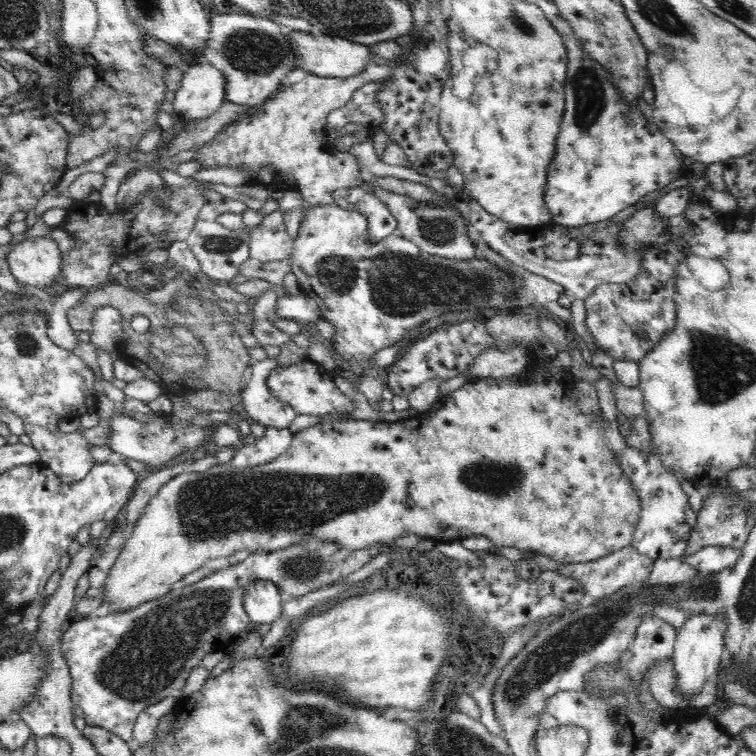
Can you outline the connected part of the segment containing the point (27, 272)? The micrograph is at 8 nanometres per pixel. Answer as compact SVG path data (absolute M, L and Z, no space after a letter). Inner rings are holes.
M26 237L7 253L6 260L17 282L30 286L54 286L63 253L54 239Z

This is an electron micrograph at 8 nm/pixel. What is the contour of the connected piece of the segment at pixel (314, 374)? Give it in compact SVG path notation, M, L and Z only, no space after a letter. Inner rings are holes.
M309 359L272 369L266 379L266 384L274 398L291 404L297 414L310 416L323 416L331 412L348 414L356 408L354 402L336 387L332 372Z

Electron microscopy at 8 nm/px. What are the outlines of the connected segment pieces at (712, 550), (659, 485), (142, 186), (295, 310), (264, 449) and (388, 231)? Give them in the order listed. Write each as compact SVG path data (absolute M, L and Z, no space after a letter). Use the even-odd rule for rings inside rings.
M708 546L687 557L686 561L700 573L718 573L732 568L740 556L740 552L730 546Z
M600 377L594 383L597 390L598 407L607 420L606 438L610 448L618 455L622 472L629 478L633 489L642 502L640 520L633 535L633 546L640 554L657 559L680 558L685 555L692 530L697 524L697 514L692 510L688 496L682 489L681 479L668 472L651 454L626 445L626 438L620 435L612 383L606 377Z
M150 169L138 170L124 179L117 192L117 208L125 211L133 202L148 189L169 187L157 172Z
M302 293L279 296L276 313L277 317L294 320L304 325L314 323L322 318L317 302L311 297L304 296Z
M266 427L264 435L255 439L253 444L244 444L242 448L235 448L230 463L236 468L266 464L287 451L293 436L289 428Z
M364 187L339 188L333 192L335 203L344 209L356 209L366 215L368 219L368 238L370 243L377 243L379 240L392 235L397 228L397 220L382 202L374 191Z

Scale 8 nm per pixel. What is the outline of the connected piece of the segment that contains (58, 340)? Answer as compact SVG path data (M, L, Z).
M70 288L62 291L61 295L56 296L49 306L48 337L61 348L73 350L77 345L77 334L73 332L68 321L67 312L89 290L81 288Z

